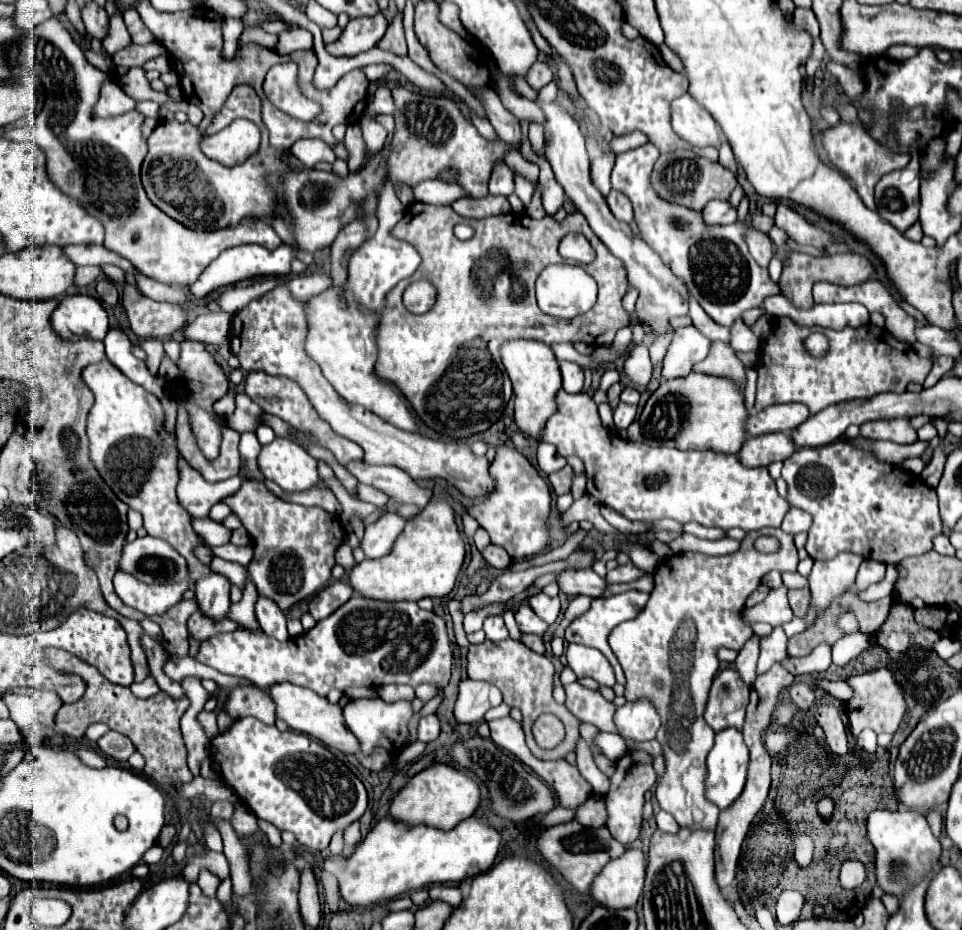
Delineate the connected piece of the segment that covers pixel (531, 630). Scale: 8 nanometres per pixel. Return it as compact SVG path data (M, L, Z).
M526 602L520 604L520 608L518 608L514 614L516 614L516 622L518 622L518 626L520 626L522 632L542 636L542 634L548 630L548 624L546 624L542 618L538 618L538 616L534 614L534 610L532 610Z

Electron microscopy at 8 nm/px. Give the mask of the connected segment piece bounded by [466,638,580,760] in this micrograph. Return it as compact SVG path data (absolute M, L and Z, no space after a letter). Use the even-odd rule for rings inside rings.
M506 638L502 642L490 642L484 640L482 644L472 644L468 648L468 678L472 680L488 680L494 686L500 688L504 702L508 706L518 706L522 712L522 726L524 726L524 734L526 734L526 744L528 748L542 760L558 760L564 758L568 752L576 750L576 744L580 740L580 720L562 704L554 702L552 698L552 678L554 678L554 666L546 656L540 656L536 652L532 652L530 648L526 648L522 642ZM540 714L556 714L564 726L566 726L566 738L560 746L556 746L554 750L542 750L538 748L538 744L532 738L532 724Z

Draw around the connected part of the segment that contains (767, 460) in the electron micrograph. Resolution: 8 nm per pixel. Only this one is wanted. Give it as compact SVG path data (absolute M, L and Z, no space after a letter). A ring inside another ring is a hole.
M772 432L762 436L748 436L742 448L738 450L738 460L748 466L768 466L774 460L786 460L796 450L794 442L790 442L790 436L784 432Z

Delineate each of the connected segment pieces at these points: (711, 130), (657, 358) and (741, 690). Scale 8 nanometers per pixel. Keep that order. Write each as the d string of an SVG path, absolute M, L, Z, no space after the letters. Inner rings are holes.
M684 94L672 102L672 126L674 132L692 146L720 146L722 134L716 120L708 110L698 106L690 94Z
M670 328L664 336L658 336L658 338L650 344L650 358L652 358L652 364L662 362L664 354L666 354L666 350L668 350L668 344L670 344L670 340L672 340L672 336L674 336L674 328Z
M734 668L722 670L712 684L706 704L706 722L714 732L736 726L742 728L746 716L746 704L750 698L750 686L744 684Z

